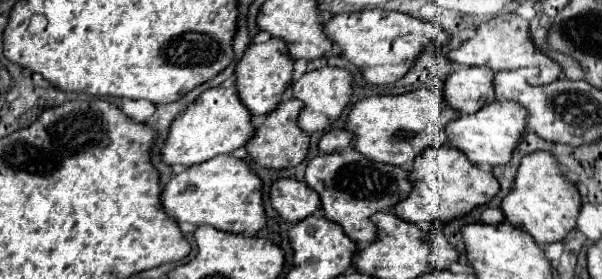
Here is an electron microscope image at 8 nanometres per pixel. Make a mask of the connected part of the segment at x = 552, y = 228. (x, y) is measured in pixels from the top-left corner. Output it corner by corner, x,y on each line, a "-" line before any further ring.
532,152
522,158
516,174
516,184
502,202
506,218
514,222
516,228
530,232
540,246
552,242
562,242
574,228
582,208
582,194
576,182
568,180
560,170
558,160
550,152

